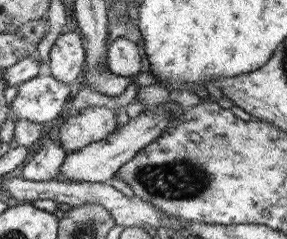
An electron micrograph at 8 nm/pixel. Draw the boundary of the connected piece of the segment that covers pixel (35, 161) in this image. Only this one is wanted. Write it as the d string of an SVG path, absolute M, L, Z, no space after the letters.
M49 136L46 139L41 137L41 148L35 148L34 156L22 170L24 180L44 182L57 178L67 154L55 141Z

